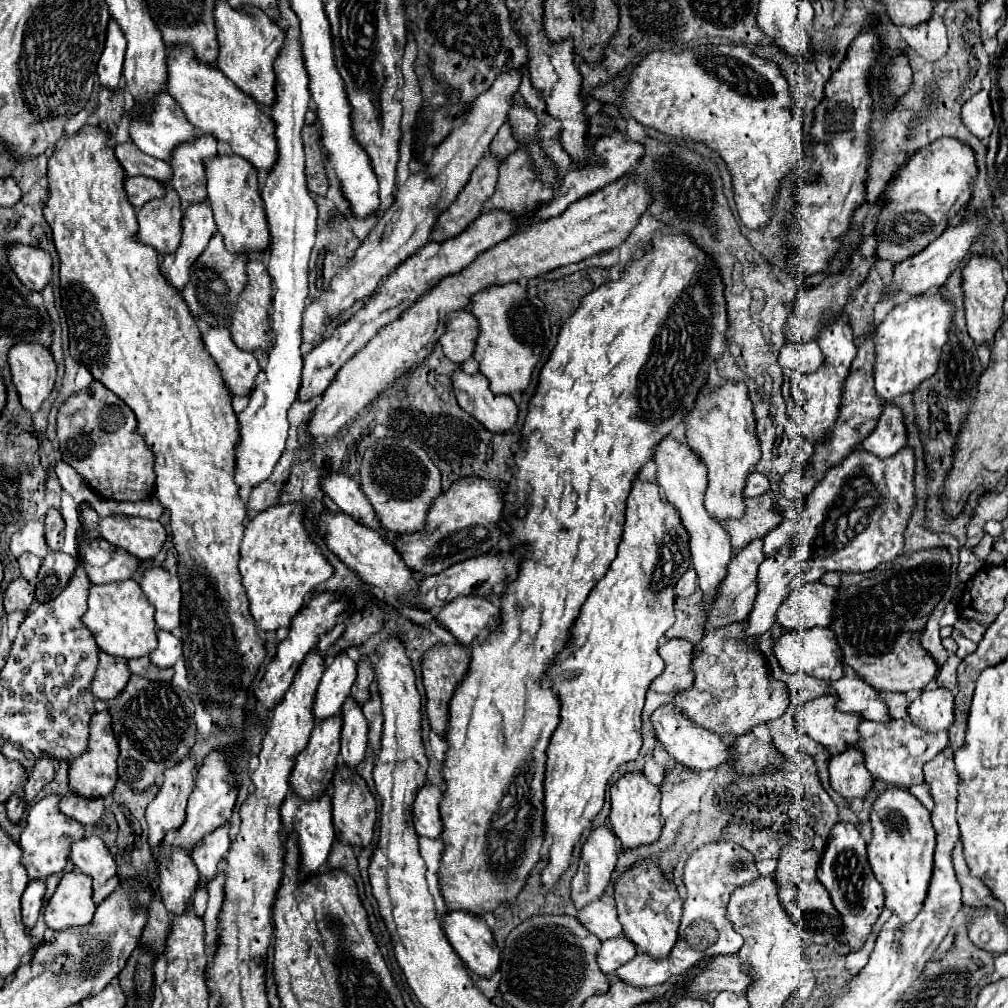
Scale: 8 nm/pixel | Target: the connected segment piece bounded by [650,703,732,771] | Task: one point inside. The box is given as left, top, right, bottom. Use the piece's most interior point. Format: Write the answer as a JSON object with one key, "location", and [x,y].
{"location":[690,744]}

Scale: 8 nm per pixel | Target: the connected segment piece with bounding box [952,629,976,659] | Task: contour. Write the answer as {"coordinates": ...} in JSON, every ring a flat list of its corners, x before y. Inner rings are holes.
{"coordinates":[[956,629,952,631,952,637,954,637,954,641,958,643,958,651,956,651,956,655,958,655,960,659,964,659,966,655,970,655,970,653,976,651,976,643,970,641,970,639,966,639,964,635,960,635]]}

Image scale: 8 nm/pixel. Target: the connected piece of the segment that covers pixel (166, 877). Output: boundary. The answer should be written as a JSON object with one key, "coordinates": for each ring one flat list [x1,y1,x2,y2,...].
{"coordinates":[[174,849,170,859,162,859,158,863,158,873,158,895,166,911,172,915,184,915,188,903,192,903,192,895,202,885,200,873,196,871,190,855,182,849]]}

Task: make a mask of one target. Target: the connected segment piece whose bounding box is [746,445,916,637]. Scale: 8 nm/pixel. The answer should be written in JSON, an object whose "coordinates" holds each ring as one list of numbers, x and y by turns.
{"coordinates":[[910,445,902,447,896,455,890,455,886,459,864,451,864,447,854,447,838,465,832,465,808,495,804,509,796,513,798,527,794,537,784,543,774,555,766,557,760,565,760,587,754,601,754,609,748,615,746,633,752,637,766,633,776,623,776,611,788,599,788,595,796,587,820,579,826,571,870,571,882,563,894,561,904,551,904,531,916,507,914,469,916,455]]}

